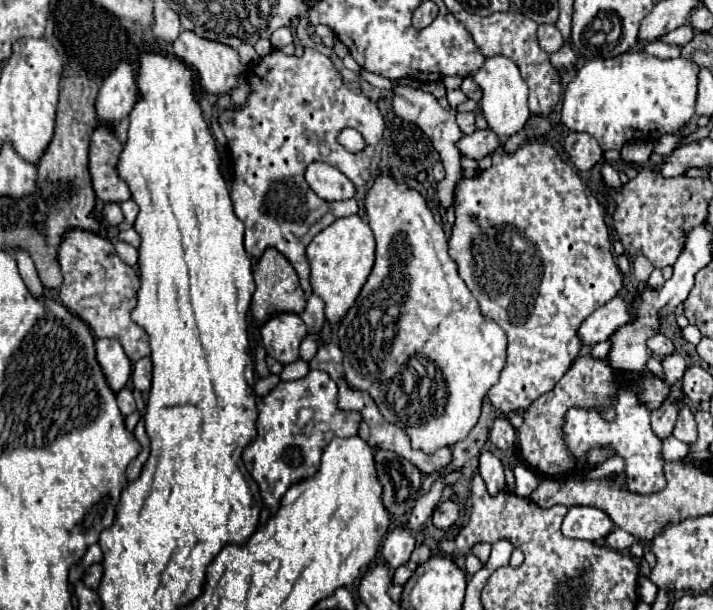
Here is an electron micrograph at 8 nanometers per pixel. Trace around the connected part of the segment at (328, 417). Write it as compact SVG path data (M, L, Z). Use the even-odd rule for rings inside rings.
M309 371L307 377L291 383L281 381L275 389L257 399L257 409L257 437L243 451L243 462L253 465L251 475L261 489L263 503L275 513L285 491L317 471L321 453L333 437L357 435L361 417L355 411L337 409L337 385L323 371Z

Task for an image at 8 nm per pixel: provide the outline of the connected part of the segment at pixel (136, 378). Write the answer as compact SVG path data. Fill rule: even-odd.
M143 357L139 359L135 365L133 365L133 385L135 389L139 391L149 391L151 389L151 359L149 357Z

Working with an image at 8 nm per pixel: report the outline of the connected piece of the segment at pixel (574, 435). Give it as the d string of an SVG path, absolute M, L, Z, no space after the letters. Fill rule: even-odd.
M621 391L619 393L619 399L617 399L617 419L613 423L607 423L603 421L595 411L587 411L587 409L571 409L567 413L567 423L563 427L565 431L565 443L569 447L569 451L573 455L585 455L591 447L611 447L615 449L617 455L621 455L627 463L623 475L627 475L627 489L635 491L635 493L653 493L653 491L659 491L663 489L665 485L665 477L663 477L663 459L659 457L661 453L661 441L653 435L651 431L651 425L649 425L649 415L651 411L647 407L641 407L637 403L637 397L633 397L633 393L629 391Z

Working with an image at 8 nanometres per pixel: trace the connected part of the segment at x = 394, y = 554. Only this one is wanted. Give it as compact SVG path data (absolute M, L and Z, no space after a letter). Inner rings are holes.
M399 525L387 533L381 547L381 555L391 565L391 569L397 569L399 565L409 561L413 549L415 549L415 537L411 535L411 531L407 531L405 525Z

